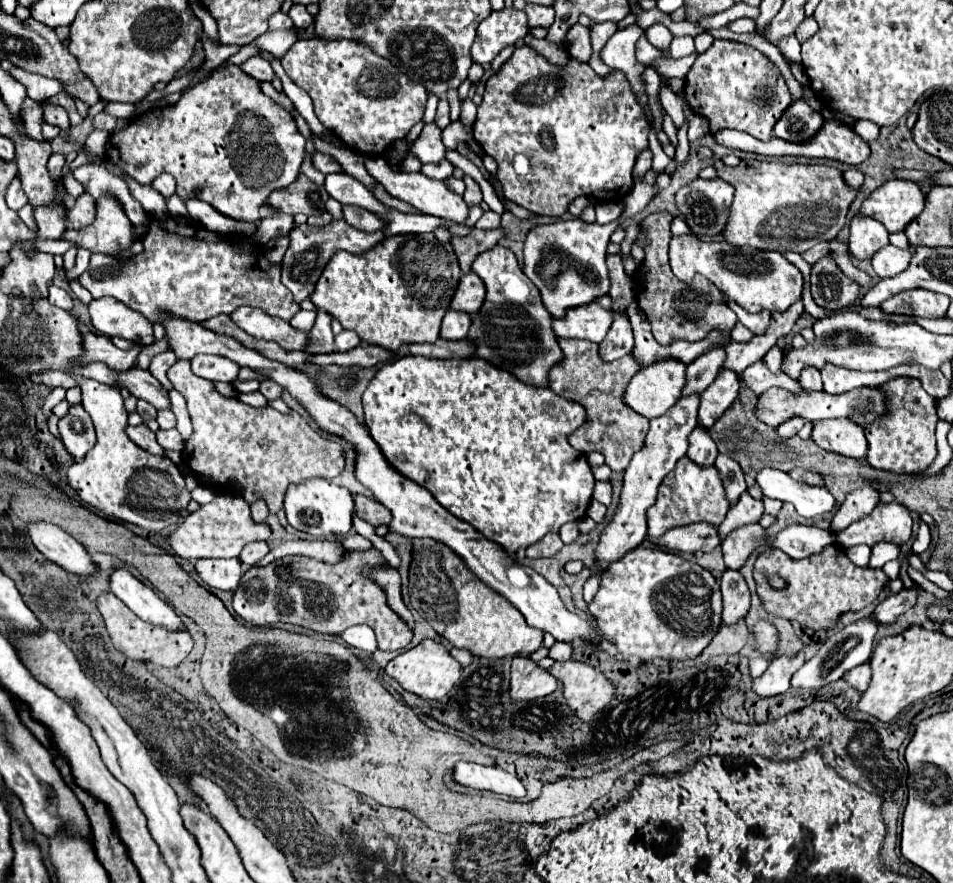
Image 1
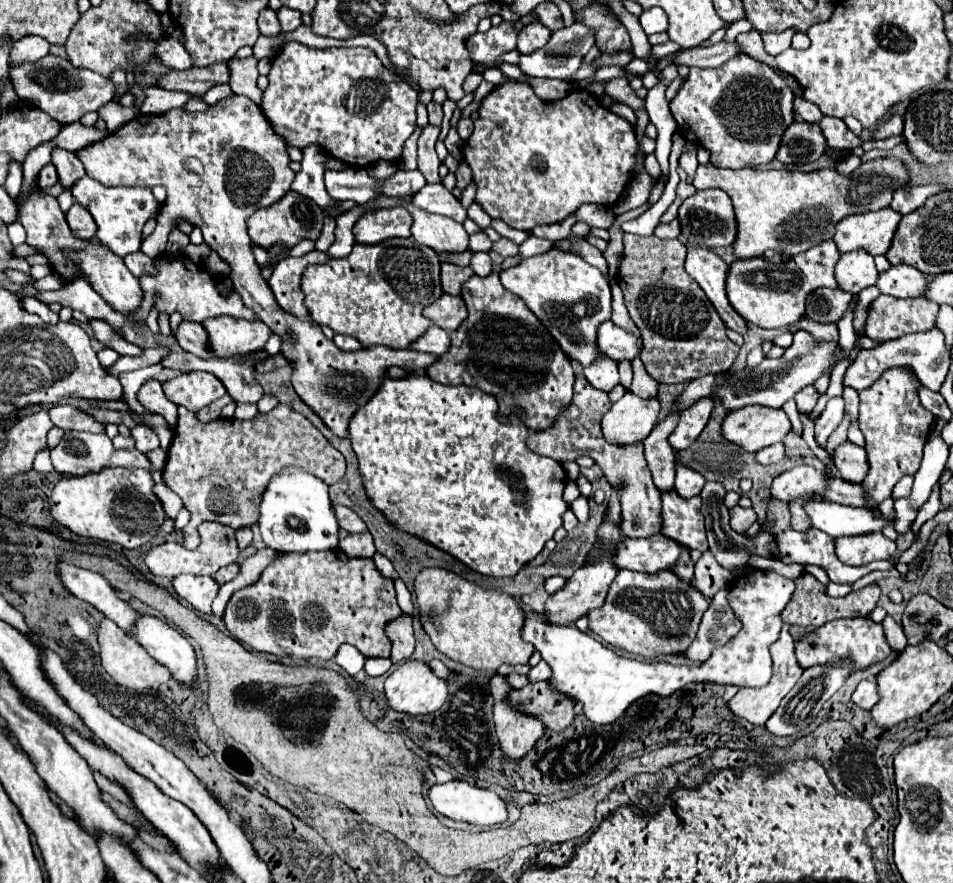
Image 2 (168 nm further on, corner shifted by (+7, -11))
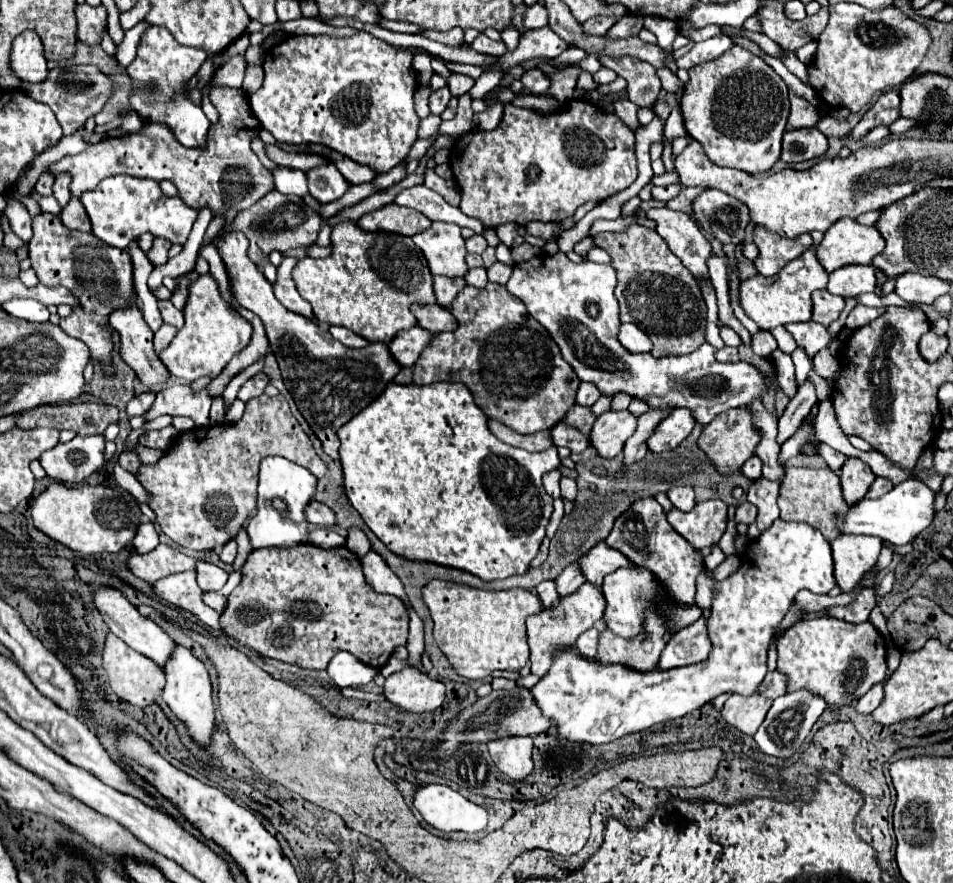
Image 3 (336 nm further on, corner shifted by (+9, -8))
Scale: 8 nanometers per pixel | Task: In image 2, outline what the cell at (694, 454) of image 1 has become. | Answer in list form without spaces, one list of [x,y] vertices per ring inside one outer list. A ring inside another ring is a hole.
[[[680,462],[676,464],[674,486],[682,498],[692,498],[692,496],[700,494],[704,482],[706,482],[706,478],[698,470],[690,470],[690,466],[680,466]]]

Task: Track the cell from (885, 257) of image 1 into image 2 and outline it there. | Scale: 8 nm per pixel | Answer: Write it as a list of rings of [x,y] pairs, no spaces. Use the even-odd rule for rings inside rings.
[[[890,266],[890,270],[880,272],[876,286],[882,294],[896,298],[916,298],[924,292],[926,276],[912,266]]]

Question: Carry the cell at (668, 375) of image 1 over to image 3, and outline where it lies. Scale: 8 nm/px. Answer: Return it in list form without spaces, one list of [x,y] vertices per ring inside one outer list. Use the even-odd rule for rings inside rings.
[[[630,411],[602,413],[590,431],[590,445],[604,459],[614,459],[622,453],[624,441],[636,431],[636,417]]]

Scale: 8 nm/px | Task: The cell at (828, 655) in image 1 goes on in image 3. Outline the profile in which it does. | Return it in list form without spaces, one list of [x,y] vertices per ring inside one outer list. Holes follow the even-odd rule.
[[[804,689],[778,697],[774,701],[774,705],[770,707],[764,723],[758,727],[758,731],[754,735],[758,749],[776,759],[790,759],[802,747],[804,739],[808,737],[808,733],[812,731],[814,723],[818,721],[818,717],[822,715],[824,709],[826,709],[826,703],[820,697],[814,697],[812,693],[808,693]]]

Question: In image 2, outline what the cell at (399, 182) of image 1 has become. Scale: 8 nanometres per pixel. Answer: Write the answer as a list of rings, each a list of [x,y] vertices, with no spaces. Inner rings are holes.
[[[402,198],[400,206],[404,206],[414,218],[412,238],[418,244],[426,244],[436,252],[468,250],[468,232],[460,222],[452,222],[452,218],[438,214],[428,214],[426,210],[416,210],[416,206],[412,206],[412,198]]]

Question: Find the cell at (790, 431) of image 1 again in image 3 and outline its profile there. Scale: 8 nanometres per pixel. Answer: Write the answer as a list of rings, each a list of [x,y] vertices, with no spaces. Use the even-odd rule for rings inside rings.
[[[752,455],[752,457],[744,463],[744,467],[740,469],[740,473],[742,473],[746,479],[750,479],[750,481],[760,479],[760,477],[762,477],[762,461],[760,461],[756,455]]]

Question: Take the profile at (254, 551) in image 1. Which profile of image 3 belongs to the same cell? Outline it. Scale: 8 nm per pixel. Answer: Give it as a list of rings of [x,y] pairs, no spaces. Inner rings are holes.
[[[198,563],[196,575],[202,591],[218,591],[226,585],[226,579],[228,579],[228,573],[212,563]]]

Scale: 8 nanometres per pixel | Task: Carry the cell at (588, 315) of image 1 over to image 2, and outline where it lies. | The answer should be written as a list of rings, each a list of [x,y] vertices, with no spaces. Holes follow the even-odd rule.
[[[602,322],[598,326],[598,334],[596,334],[596,344],[598,350],[608,354],[614,360],[634,360],[634,356],[638,354],[638,344],[636,338],[628,332],[624,332],[622,328],[618,328],[614,322]]]

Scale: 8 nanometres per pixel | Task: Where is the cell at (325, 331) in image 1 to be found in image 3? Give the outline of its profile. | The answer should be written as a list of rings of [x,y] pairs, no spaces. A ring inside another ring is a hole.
[[[258,371],[254,377],[250,377],[250,379],[242,385],[242,389],[240,389],[240,393],[238,393],[238,399],[246,403],[248,399],[262,395],[268,383],[269,378],[262,373],[262,371]]]

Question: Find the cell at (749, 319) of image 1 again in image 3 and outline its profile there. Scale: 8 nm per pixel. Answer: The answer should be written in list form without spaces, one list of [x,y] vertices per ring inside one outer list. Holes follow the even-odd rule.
[[[660,207],[648,209],[646,217],[656,223],[656,233],[696,279],[700,279],[700,275],[708,275],[706,259],[712,255],[712,247],[690,215]]]

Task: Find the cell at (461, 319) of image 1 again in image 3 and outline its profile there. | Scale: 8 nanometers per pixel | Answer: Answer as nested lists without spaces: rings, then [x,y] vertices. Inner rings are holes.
[[[414,325],[414,327],[394,335],[388,349],[398,365],[412,367],[428,343],[430,343],[430,333],[426,333],[422,327]]]

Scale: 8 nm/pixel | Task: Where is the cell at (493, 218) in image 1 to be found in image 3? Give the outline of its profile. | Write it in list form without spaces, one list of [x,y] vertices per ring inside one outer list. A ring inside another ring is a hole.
[[[472,235],[470,239],[466,239],[466,251],[468,253],[484,253],[486,247],[488,247],[488,243],[482,235]]]

